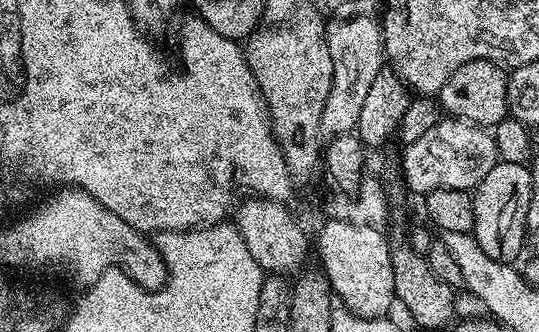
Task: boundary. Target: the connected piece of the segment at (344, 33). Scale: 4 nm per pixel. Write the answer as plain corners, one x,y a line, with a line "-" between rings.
354,16
352,18
333,18
326,25
325,39
331,52
333,79
331,92
327,92
327,104
323,104
321,132
326,139
338,138
341,134
352,134
357,129
359,111
367,100
367,92
375,76
386,69
385,40
383,26
373,16

